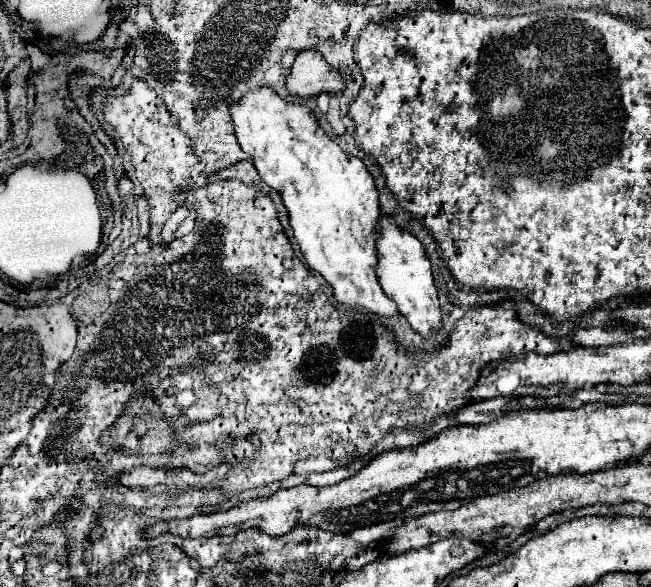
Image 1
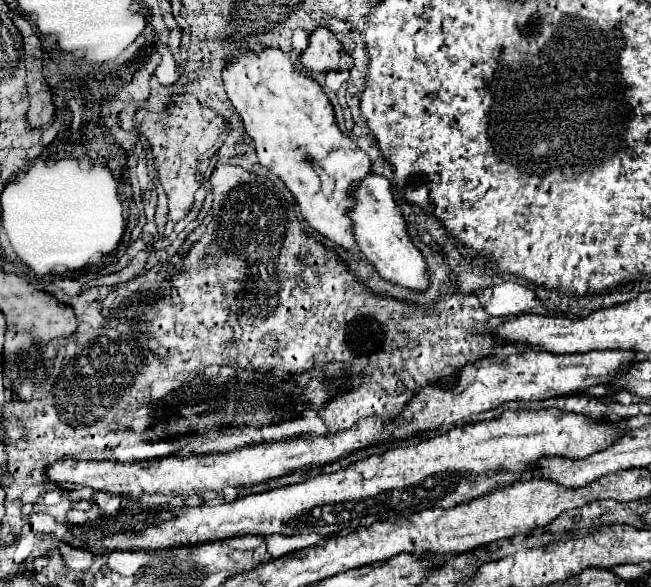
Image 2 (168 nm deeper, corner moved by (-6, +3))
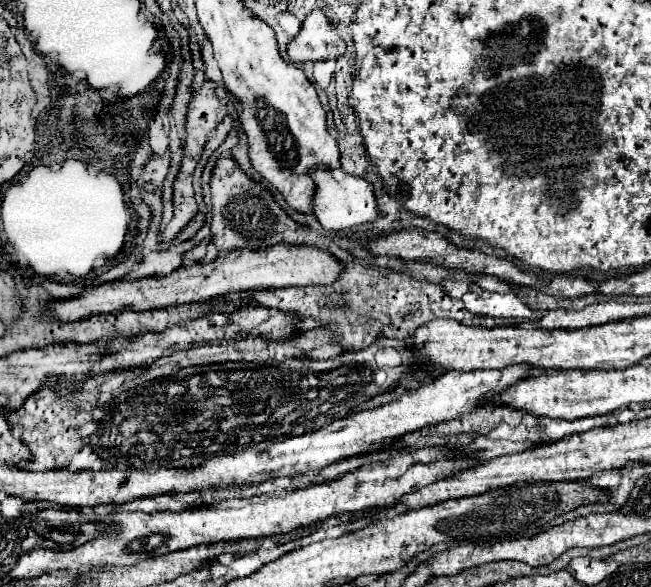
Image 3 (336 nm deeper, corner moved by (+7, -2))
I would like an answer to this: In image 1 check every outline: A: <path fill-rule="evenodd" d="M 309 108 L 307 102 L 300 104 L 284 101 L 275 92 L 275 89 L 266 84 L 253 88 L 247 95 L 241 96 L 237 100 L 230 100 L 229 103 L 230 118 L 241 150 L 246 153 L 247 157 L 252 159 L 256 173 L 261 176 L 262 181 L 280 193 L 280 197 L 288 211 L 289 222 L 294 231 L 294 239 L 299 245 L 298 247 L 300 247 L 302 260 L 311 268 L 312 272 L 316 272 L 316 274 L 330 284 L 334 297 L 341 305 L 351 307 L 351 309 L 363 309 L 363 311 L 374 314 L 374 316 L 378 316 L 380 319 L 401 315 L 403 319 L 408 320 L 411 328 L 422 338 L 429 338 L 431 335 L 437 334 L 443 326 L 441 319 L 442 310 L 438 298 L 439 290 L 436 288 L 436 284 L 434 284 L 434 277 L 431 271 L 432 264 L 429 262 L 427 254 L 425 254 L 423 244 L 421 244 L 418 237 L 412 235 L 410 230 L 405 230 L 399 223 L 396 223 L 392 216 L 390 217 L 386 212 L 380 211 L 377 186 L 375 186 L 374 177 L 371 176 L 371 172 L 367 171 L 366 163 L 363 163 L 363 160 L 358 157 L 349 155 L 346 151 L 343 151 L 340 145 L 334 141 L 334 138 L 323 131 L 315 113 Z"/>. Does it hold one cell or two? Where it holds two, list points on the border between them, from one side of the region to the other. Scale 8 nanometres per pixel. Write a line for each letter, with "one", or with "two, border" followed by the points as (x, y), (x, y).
A: two, border (380, 211), (375, 225), (374, 271), (380, 288), (395, 303), (400, 314)

